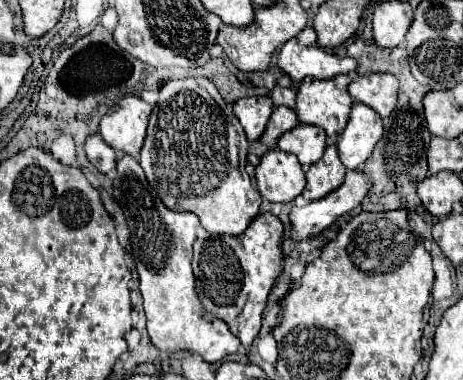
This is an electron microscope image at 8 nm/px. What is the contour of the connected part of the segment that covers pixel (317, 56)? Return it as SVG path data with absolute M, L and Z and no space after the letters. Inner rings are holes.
M297 38L287 40L279 52L279 66L293 82L301 82L307 76L327 80L339 74L351 74L357 70L357 60L349 56L335 56L319 46L301 46Z

